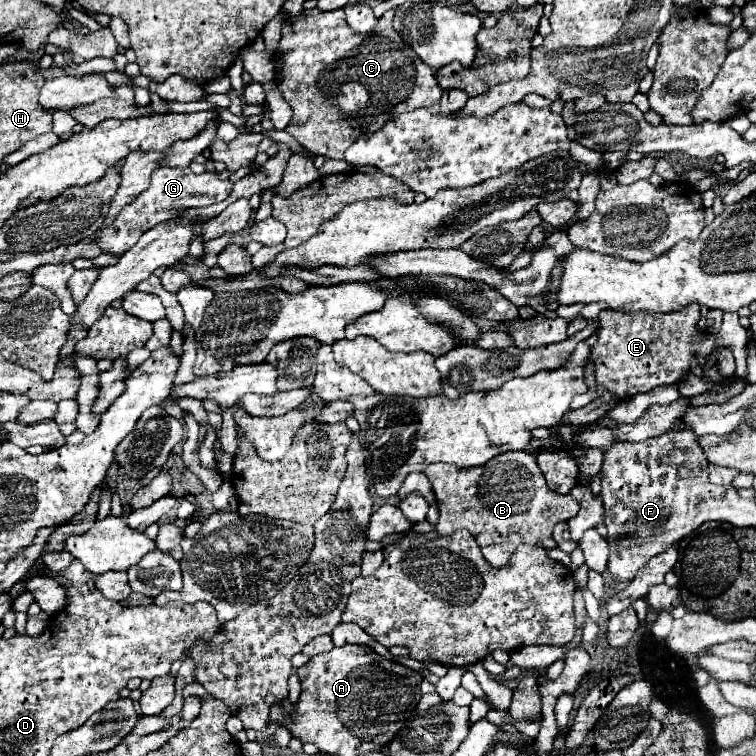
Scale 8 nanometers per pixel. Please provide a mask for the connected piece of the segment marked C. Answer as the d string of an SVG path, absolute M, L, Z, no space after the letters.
M318 8L302 10L296 16L288 16L282 22L282 40L274 52L276 84L282 90L284 100L292 106L294 116L286 130L310 152L326 158L342 160L344 150L366 132L380 130L392 116L398 116L416 108L430 108L440 102L440 88L436 74L404 44L400 34L392 26L394 8L384 12L372 34L358 34L346 24L344 10L320 12Z

